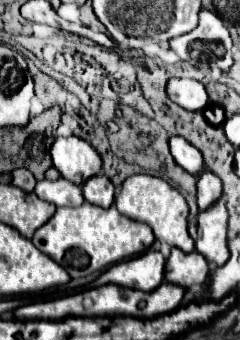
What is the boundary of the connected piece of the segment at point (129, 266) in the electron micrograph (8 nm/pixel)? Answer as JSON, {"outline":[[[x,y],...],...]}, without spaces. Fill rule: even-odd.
{"outline":[[[148,250],[138,258],[114,264],[102,272],[86,288],[96,288],[104,284],[120,284],[126,288],[136,288],[142,292],[156,290],[164,280],[164,256],[160,252]]]}

